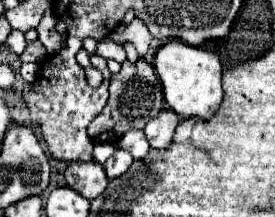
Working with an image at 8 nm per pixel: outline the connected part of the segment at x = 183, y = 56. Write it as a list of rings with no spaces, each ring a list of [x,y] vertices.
[[[168,40],[166,44],[160,46],[154,60],[154,68],[162,82],[166,104],[180,116],[180,120],[192,116],[208,120],[218,112],[224,98],[224,90],[222,90],[222,64],[216,52],[196,48],[180,40]]]

